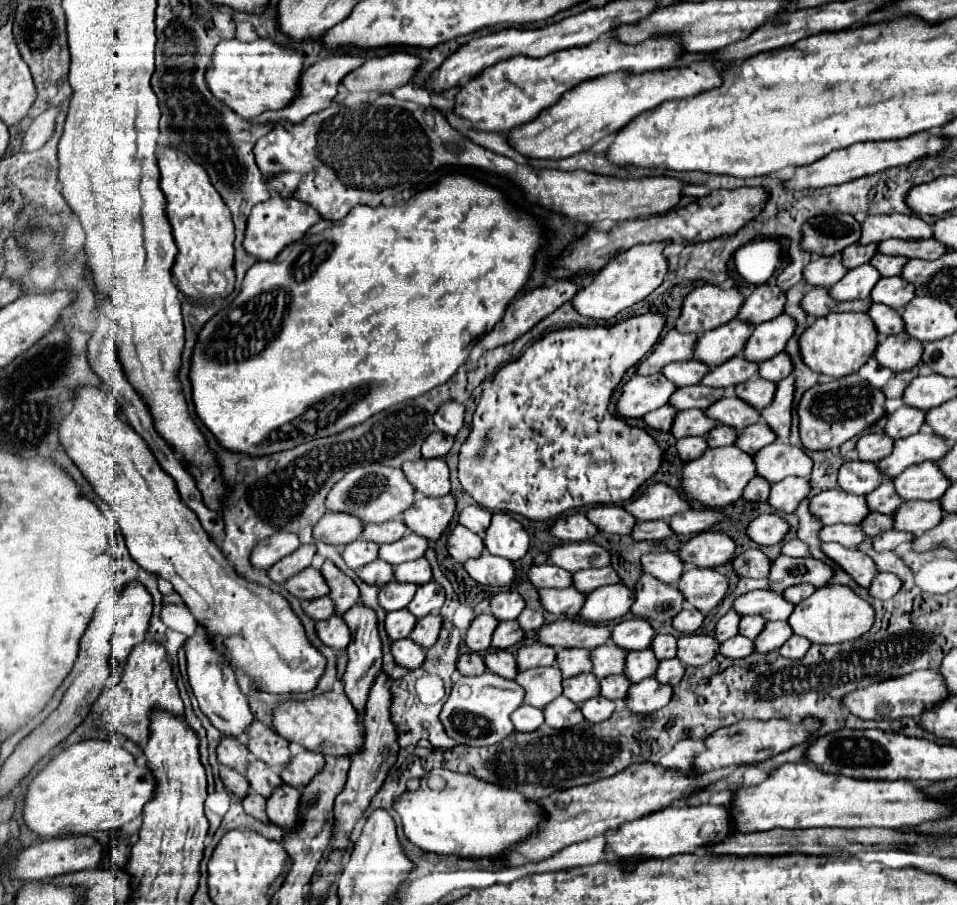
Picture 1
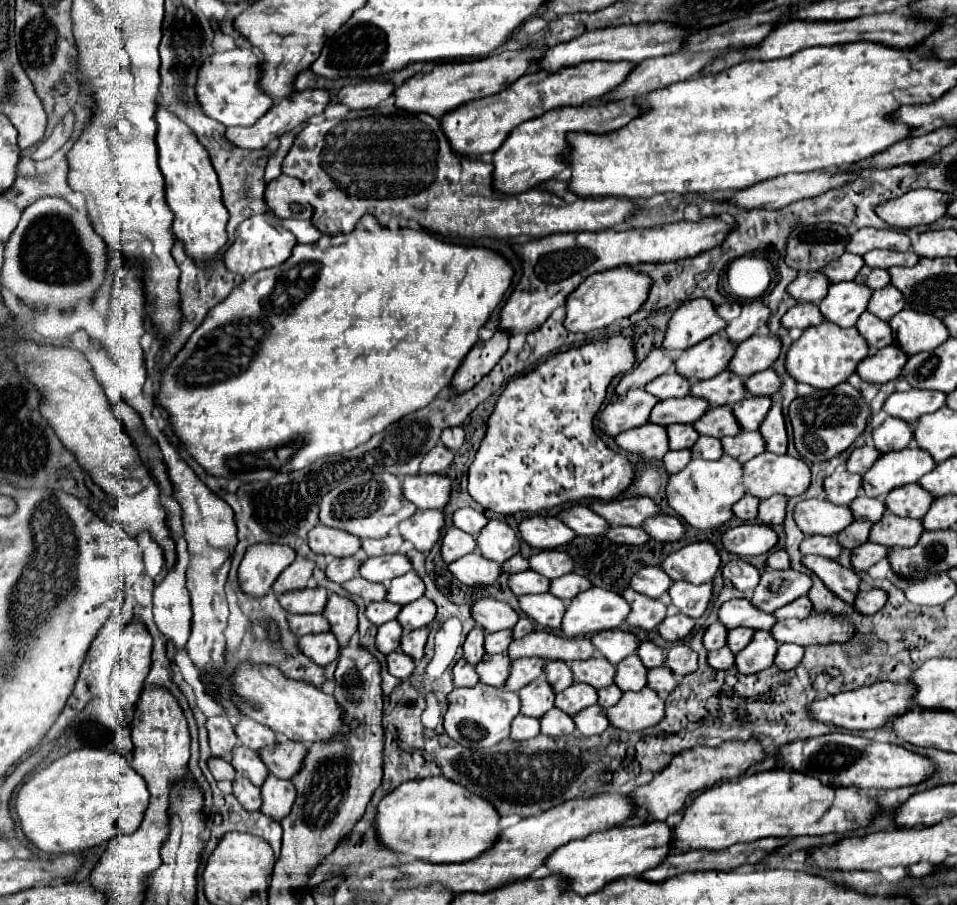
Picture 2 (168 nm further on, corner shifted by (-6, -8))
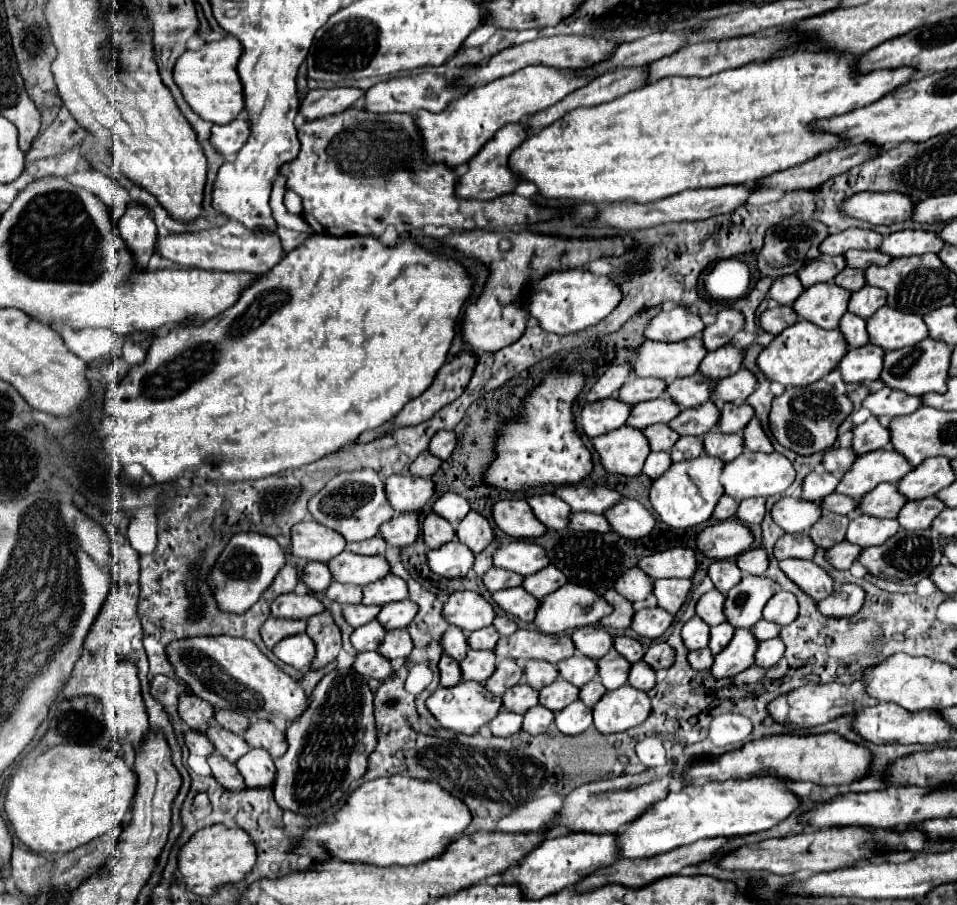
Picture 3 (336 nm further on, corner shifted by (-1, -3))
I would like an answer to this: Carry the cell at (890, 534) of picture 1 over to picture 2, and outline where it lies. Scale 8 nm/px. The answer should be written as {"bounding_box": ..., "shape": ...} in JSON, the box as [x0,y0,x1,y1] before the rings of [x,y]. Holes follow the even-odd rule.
{"bounding_box":[851,544,891,570],"shape":[[[861,544],[861,548],[855,548],[851,554],[851,564],[855,570],[869,570],[873,564],[877,564],[879,560],[887,558],[887,554],[891,552],[891,548],[883,548],[881,544]]]}

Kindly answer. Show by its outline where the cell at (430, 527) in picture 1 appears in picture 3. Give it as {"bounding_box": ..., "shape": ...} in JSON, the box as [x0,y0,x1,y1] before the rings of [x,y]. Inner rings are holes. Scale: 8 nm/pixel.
{"bounding_box":[378,513,420,547],"shape":[[[400,513],[392,517],[390,521],[382,523],[378,529],[378,535],[388,541],[388,545],[394,547],[406,547],[416,541],[420,533],[420,523],[418,523],[418,513]]]}

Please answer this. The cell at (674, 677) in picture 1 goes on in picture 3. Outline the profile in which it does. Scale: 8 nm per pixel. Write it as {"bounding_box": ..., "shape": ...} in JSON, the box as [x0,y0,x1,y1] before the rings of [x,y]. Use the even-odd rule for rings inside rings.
{"bounding_box":[628,661,656,691],"shape":[[[636,661],[630,667],[628,685],[636,687],[640,691],[650,691],[656,685],[656,675],[654,675],[654,671],[644,661]]]}

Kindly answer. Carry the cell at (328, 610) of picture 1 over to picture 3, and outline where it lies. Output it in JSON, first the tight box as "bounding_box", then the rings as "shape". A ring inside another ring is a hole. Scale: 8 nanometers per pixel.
{"bounding_box":[260,617,306,649],"shape":[[[268,617],[264,621],[264,625],[260,627],[260,635],[262,635],[262,641],[266,643],[268,649],[272,649],[278,641],[290,637],[290,635],[296,635],[296,633],[304,633],[306,631],[306,623],[296,623],[296,621],[284,621],[284,619],[272,619]]]}

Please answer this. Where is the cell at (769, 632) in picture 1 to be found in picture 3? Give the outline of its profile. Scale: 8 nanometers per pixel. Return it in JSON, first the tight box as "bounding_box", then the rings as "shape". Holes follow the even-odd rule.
{"bounding_box":[710,629,756,679],"shape":[[[736,629],[730,645],[720,651],[720,655],[714,657],[714,663],[710,667],[710,673],[720,679],[720,677],[734,677],[748,667],[752,667],[752,655],[756,653],[756,639],[748,635],[746,629]]]}

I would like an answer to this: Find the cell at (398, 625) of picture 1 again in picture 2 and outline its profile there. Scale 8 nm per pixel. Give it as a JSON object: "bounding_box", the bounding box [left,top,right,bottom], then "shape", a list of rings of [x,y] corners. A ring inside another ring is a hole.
{"bounding_box":[377,620,403,654],"shape":[[[391,620],[389,624],[383,624],[383,626],[379,628],[377,648],[379,648],[383,654],[389,654],[389,652],[393,652],[393,650],[399,648],[401,636],[403,636],[401,624],[397,624],[397,620]]]}

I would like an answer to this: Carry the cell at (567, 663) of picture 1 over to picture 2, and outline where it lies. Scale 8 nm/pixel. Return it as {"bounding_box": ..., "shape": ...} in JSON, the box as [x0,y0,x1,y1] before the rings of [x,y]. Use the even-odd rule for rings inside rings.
{"bounding_box":[545,660,575,692],"shape":[[[549,660],[549,662],[545,664],[545,674],[547,674],[549,684],[553,684],[553,688],[555,688],[557,692],[569,688],[569,686],[575,682],[573,670],[571,670],[569,664],[563,662],[563,660]]]}

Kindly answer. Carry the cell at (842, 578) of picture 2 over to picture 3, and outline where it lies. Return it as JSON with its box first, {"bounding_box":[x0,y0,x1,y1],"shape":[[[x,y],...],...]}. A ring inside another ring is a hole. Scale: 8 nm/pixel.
{"bounding_box":[778,559,834,601],"shape":[[[784,559],[778,563],[778,567],[794,585],[798,585],[814,601],[820,601],[832,593],[834,587],[832,577],[824,569],[820,569],[814,561]]]}

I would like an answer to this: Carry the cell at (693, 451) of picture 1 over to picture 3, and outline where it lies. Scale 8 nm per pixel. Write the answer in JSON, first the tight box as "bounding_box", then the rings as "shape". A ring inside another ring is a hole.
{"bounding_box":[642,451,672,481],"shape":[[[664,451],[650,453],[648,459],[646,459],[646,463],[644,463],[642,473],[648,475],[648,477],[654,481],[654,479],[658,479],[670,465],[672,465],[672,461],[670,461],[670,455],[668,455],[668,453],[664,453]]]}

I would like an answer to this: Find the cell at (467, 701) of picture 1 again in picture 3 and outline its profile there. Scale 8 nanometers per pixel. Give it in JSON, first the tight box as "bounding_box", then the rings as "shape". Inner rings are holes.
{"bounding_box":[426,681,500,735],"shape":[[[460,681],[454,687],[438,687],[428,699],[426,699],[426,707],[428,711],[436,717],[436,721],[444,727],[444,729],[454,729],[458,733],[464,735],[472,735],[476,733],[482,725],[486,725],[490,719],[494,719],[494,715],[500,713],[500,697],[496,695],[488,695],[488,691],[484,691],[482,683],[468,683],[468,681]]]}

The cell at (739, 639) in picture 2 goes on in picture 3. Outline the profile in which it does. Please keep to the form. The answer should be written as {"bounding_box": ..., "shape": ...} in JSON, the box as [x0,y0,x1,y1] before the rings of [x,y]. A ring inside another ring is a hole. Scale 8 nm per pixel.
{"bounding_box":[708,623,734,655],"shape":[[[728,623],[712,627],[710,629],[710,643],[708,643],[712,655],[718,655],[730,643],[732,635],[734,635],[734,627],[728,627]]]}

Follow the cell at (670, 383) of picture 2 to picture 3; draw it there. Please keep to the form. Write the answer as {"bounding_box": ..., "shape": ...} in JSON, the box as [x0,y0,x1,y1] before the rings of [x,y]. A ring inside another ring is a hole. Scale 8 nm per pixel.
{"bounding_box":[618,377,666,407],"shape":[[[648,377],[648,379],[628,379],[618,391],[618,399],[632,407],[636,403],[662,397],[664,387],[666,387],[666,381],[662,381],[662,379],[652,379],[652,377]]]}

